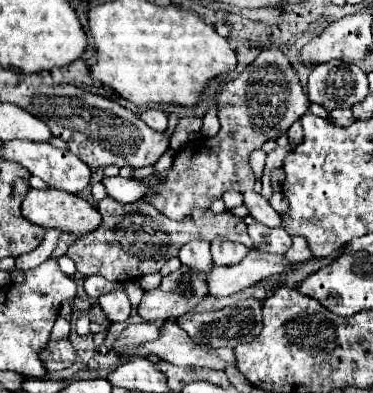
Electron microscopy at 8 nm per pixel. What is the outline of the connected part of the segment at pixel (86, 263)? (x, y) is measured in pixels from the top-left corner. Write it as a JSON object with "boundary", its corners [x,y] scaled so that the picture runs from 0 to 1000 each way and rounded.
{"boundary":[[[282,501],[276,511],[265,511],[260,532],[276,552],[276,573],[260,588],[212,603],[201,618],[185,623],[174,644],[185,659],[201,664],[206,690],[223,695],[228,705],[271,700],[292,715],[335,720],[346,710],[367,710],[394,695],[421,695],[458,654],[475,654],[480,634],[496,618],[507,618],[523,603],[555,608],[560,618],[576,608],[603,608],[684,634],[684,618],[662,593],[657,562],[630,552],[619,537],[603,537],[592,547],[576,547],[566,532],[517,537],[512,557],[491,557],[491,567],[475,567],[448,557],[405,517],[389,511],[330,522],[298,501]]]}

